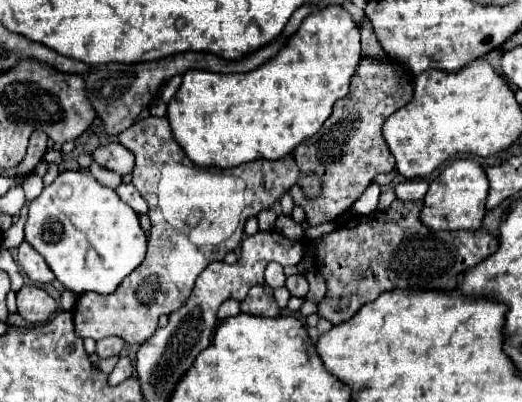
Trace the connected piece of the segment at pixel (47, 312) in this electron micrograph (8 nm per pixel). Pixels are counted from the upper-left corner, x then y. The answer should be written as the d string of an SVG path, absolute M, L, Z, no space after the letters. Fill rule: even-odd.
M23 286L17 292L17 312L29 324L43 324L57 314L59 304L39 286Z

